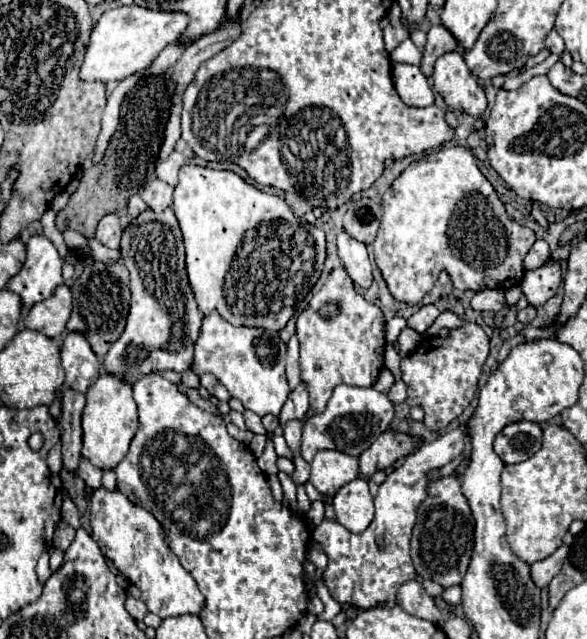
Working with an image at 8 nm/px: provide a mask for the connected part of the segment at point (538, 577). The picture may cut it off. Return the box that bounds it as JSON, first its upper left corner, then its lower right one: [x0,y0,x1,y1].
[531,544,569,589]

